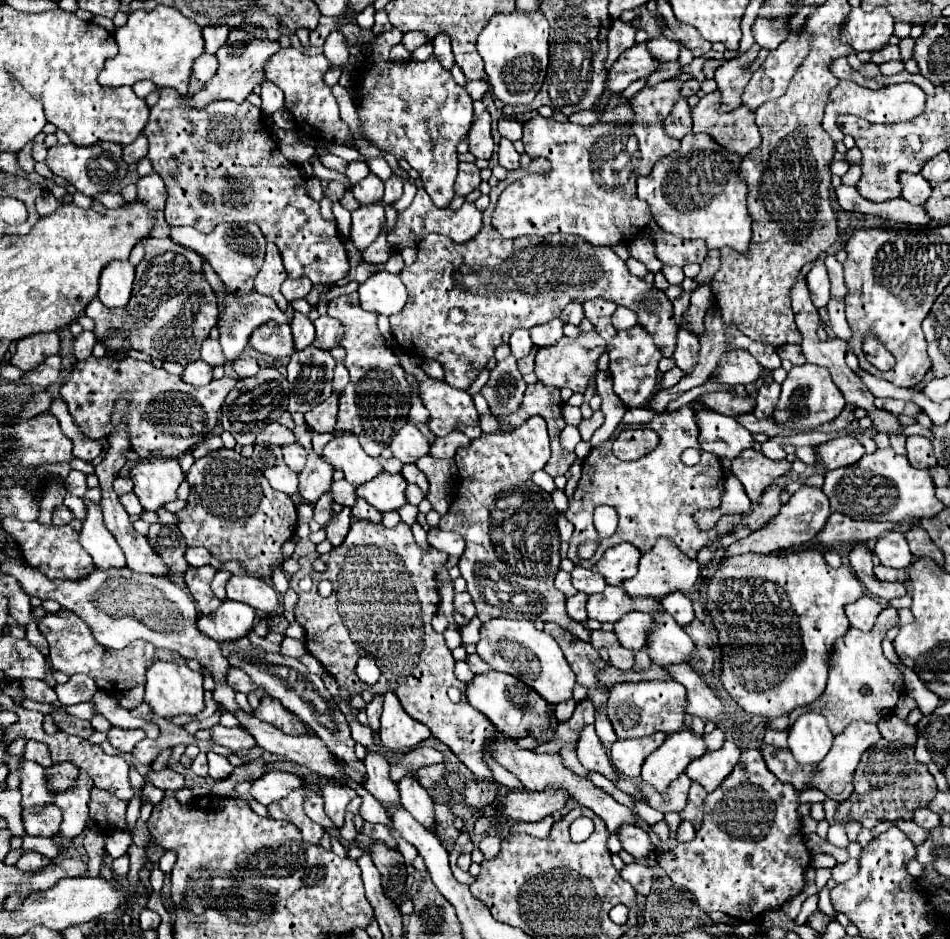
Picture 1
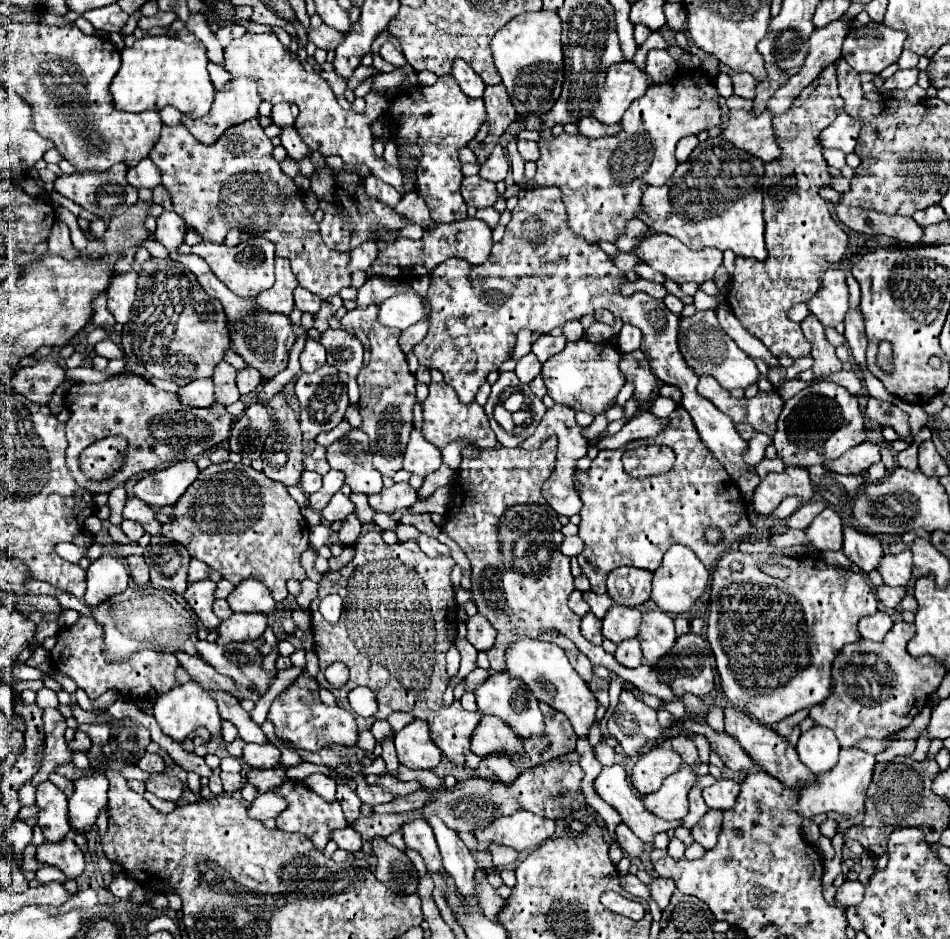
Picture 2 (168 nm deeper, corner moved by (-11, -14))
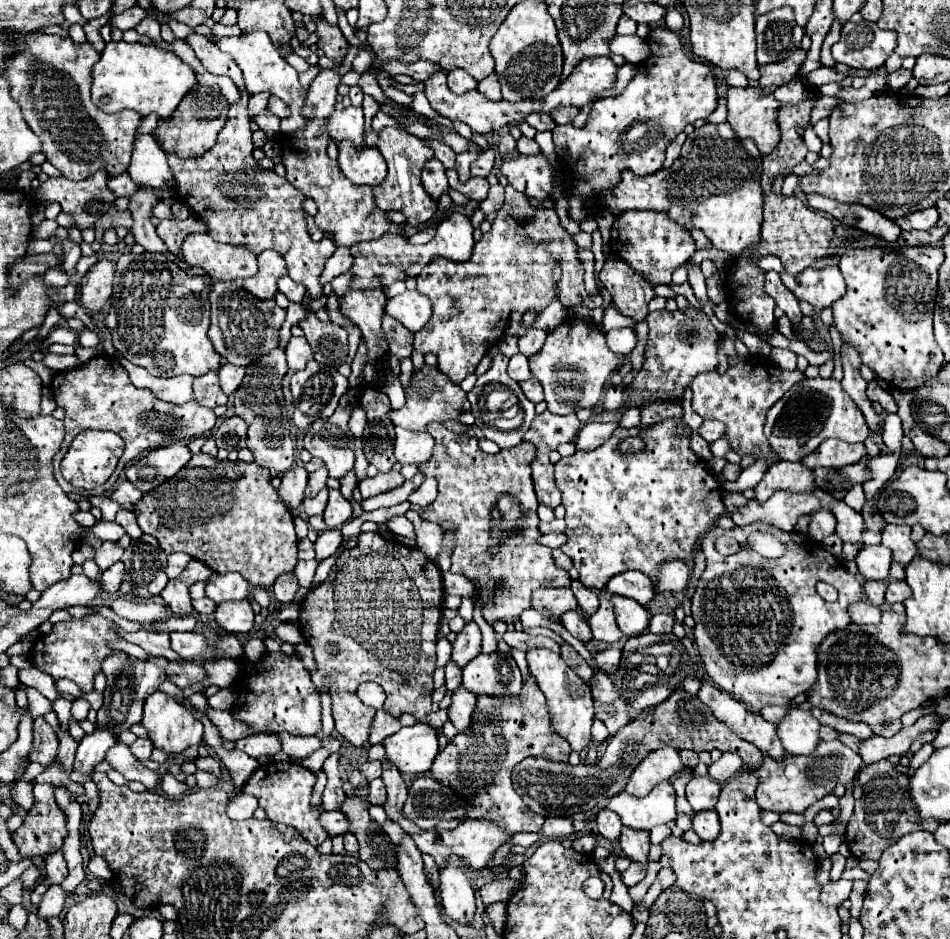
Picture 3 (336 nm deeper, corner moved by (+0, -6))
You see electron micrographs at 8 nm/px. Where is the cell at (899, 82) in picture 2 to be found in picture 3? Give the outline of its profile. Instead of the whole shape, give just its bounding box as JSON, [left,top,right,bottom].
[887,68,911,92]

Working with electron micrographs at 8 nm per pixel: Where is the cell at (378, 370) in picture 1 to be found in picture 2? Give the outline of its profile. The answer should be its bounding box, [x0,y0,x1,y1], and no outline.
[340,304,416,476]

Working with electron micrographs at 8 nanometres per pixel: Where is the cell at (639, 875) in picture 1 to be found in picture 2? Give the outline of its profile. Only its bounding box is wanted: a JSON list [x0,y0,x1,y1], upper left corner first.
[638,870,676,910]

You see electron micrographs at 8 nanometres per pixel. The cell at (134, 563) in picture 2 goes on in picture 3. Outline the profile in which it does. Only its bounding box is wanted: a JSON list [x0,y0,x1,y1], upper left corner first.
[101,562,125,592]

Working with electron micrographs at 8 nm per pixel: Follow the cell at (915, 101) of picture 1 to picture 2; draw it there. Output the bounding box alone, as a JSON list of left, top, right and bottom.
[820,112,864,154]

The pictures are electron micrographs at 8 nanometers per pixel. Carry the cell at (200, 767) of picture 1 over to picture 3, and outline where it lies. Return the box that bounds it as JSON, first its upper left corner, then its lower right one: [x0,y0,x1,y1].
[195,770,221,788]

